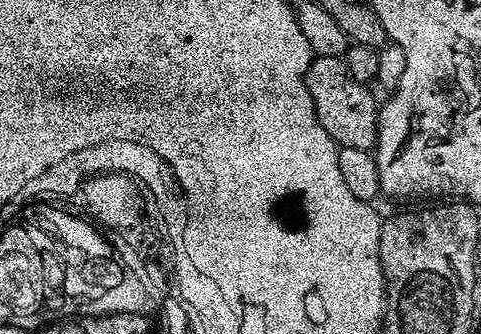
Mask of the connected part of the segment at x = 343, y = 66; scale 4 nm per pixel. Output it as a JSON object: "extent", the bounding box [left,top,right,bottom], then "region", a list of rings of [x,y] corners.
{"extent":[305,54,379,151],"region":[[[324,54],[312,57],[305,81],[317,120],[321,120],[321,128],[329,132],[336,146],[374,151],[379,131],[379,106],[374,93],[349,72],[346,61]]]}

